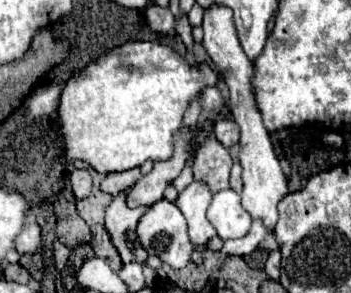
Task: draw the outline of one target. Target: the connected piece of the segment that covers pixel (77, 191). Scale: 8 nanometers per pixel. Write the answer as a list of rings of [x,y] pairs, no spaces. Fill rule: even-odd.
[[[73,170],[69,174],[69,184],[71,184],[71,192],[77,200],[89,196],[91,188],[93,188],[93,182],[91,182],[91,176],[87,170]]]

